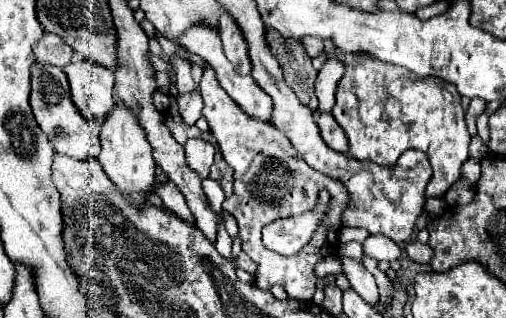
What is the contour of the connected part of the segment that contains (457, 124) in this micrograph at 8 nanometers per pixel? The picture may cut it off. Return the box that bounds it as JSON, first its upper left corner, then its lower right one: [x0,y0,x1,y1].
[333,56,469,198]

